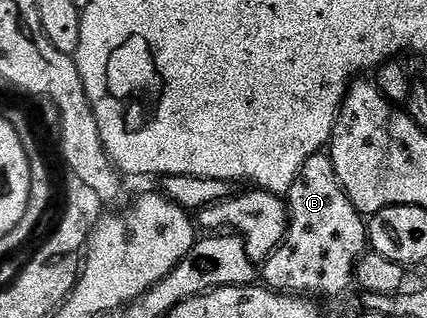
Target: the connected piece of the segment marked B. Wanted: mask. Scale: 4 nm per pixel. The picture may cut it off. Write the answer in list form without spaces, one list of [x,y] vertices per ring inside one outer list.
[[[329,153],[313,154],[308,158],[304,168],[300,170],[300,176],[296,176],[296,180],[292,184],[288,195],[288,209],[290,212],[290,223],[286,229],[286,239],[278,245],[276,252],[271,254],[265,262],[260,266],[260,278],[269,289],[276,290],[280,294],[292,294],[295,296],[307,296],[310,298],[342,298],[350,289],[355,289],[356,286],[356,271],[358,262],[362,255],[368,250],[368,222],[367,219],[357,210],[352,204],[352,200],[348,200],[348,196],[344,192],[344,188],[340,184],[340,176],[336,176],[336,168],[332,164]]]

